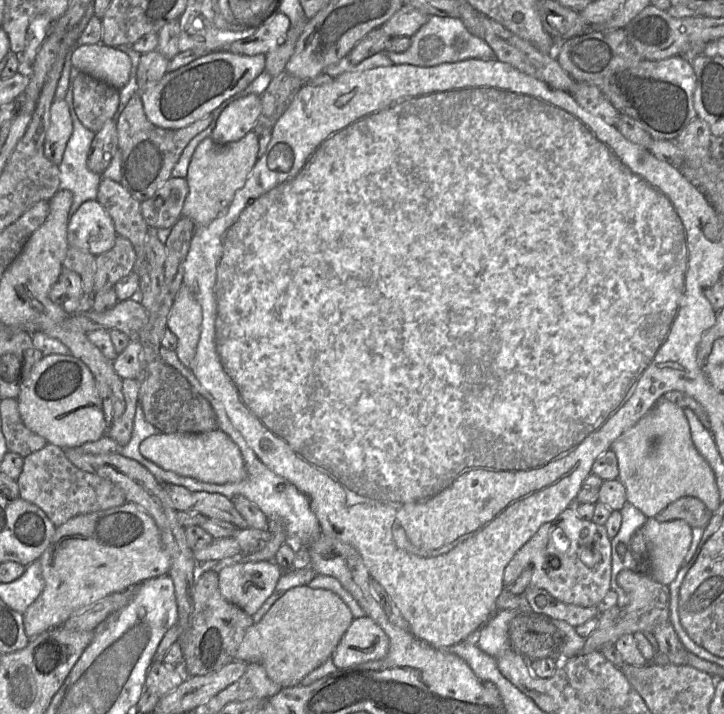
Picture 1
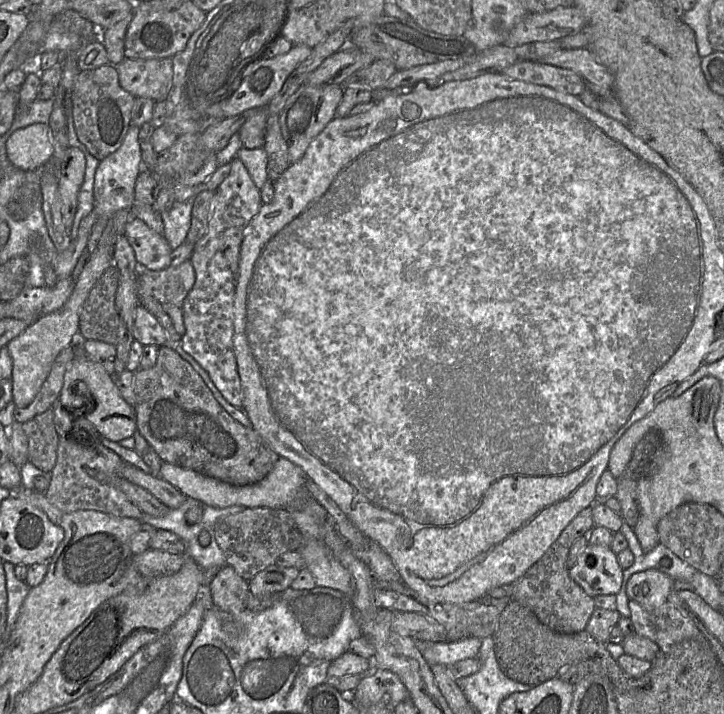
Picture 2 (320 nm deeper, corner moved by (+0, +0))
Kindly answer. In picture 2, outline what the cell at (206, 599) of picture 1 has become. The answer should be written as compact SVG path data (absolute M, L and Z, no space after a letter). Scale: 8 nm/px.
M229 565L219 570L208 585L213 607L230 615L247 609L248 589L248 581Z

